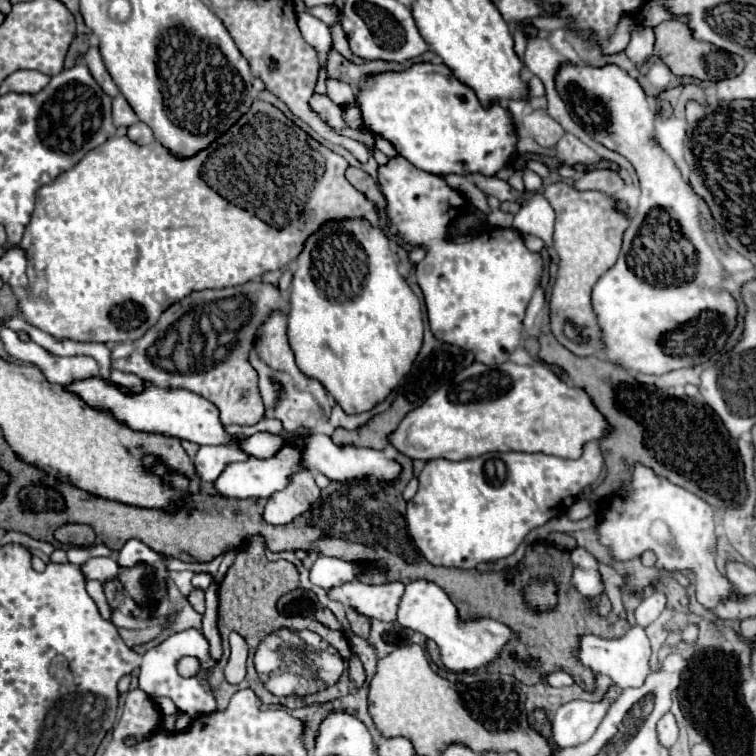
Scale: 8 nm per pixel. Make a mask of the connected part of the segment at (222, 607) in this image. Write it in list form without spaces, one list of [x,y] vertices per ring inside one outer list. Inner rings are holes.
[[[254,534],[250,538],[250,546],[244,552],[238,552],[236,562],[228,568],[224,580],[218,586],[218,630],[222,636],[222,642],[228,644],[226,634],[230,632],[238,632],[240,636],[246,636],[246,642],[250,646],[250,656],[254,656],[258,644],[262,642],[264,636],[268,636],[270,632],[276,632],[278,628],[290,628],[290,630],[314,630],[316,634],[320,634],[326,642],[330,642],[340,656],[348,662],[352,652],[348,646],[348,640],[344,638],[342,632],[330,630],[322,624],[302,624],[302,618],[286,618],[276,610],[276,602],[282,594],[296,590],[300,586],[300,574],[296,570],[296,566],[288,560],[276,560],[270,562],[266,558],[266,548],[264,548],[264,538],[260,534]]]

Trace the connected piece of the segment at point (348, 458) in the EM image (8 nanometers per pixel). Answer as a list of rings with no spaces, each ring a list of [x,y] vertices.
[[[312,432],[308,436],[308,448],[306,448],[306,466],[312,472],[322,472],[330,480],[352,480],[352,478],[370,478],[372,482],[380,480],[394,480],[400,474],[400,464],[394,460],[388,460],[384,452],[370,450],[370,448],[356,448],[356,446],[336,446],[328,436]]]

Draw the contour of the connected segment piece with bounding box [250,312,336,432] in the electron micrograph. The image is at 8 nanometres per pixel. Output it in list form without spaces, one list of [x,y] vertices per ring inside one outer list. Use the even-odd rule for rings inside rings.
[[[270,314],[266,324],[260,328],[262,334],[256,338],[256,344],[250,352],[250,364],[258,370],[258,386],[266,406],[266,418],[278,418],[286,432],[314,430],[320,422],[326,422],[330,418],[336,402],[318,380],[304,376],[296,366],[294,354],[288,346],[286,324],[286,314]]]

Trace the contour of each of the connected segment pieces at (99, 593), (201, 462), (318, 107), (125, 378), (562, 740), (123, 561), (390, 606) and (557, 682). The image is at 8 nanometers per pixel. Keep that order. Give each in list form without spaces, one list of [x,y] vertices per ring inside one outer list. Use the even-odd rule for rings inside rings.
[[[91,580],[86,582],[86,590],[90,597],[96,603],[102,617],[108,621],[111,618],[110,607],[106,602],[103,584],[101,582]]]
[[[238,442],[200,446],[200,450],[194,458],[194,466],[196,466],[198,476],[204,482],[216,482],[228,464],[234,464],[234,462],[240,462],[246,458],[248,458],[248,454],[240,448]]]
[[[314,94],[310,104],[312,104],[314,110],[316,110],[332,128],[336,128],[340,134],[346,134],[346,136],[350,136],[350,138],[354,138],[354,140],[358,140],[358,142],[362,142],[362,144],[374,144],[374,140],[372,140],[370,136],[366,136],[366,134],[362,134],[362,132],[358,132],[358,130],[352,130],[352,128],[342,120],[340,108],[338,108],[328,96],[318,96],[318,94]]]
[[[112,370],[110,378],[116,382],[116,384],[122,384],[122,386],[142,386],[142,380],[130,372],[120,372],[120,370]]]
[[[610,684],[604,698],[598,702],[588,700],[572,700],[564,704],[552,718],[552,738],[558,748],[576,746],[578,742],[586,742],[598,728],[598,724],[608,714],[610,706],[618,700],[620,688]]]
[[[130,540],[122,546],[122,550],[118,552],[118,566],[120,568],[134,568],[136,564],[154,564],[154,562],[162,562],[162,554],[156,554],[154,550],[150,550],[146,544],[140,544],[138,540]]]
[[[348,582],[330,590],[330,598],[354,608],[358,614],[382,622],[396,622],[398,606],[404,596],[402,582],[390,582],[382,586],[368,586],[362,582]]]
[[[562,670],[552,672],[550,676],[546,676],[546,682],[552,684],[552,686],[572,686],[574,684],[572,676],[568,672],[562,672]]]

